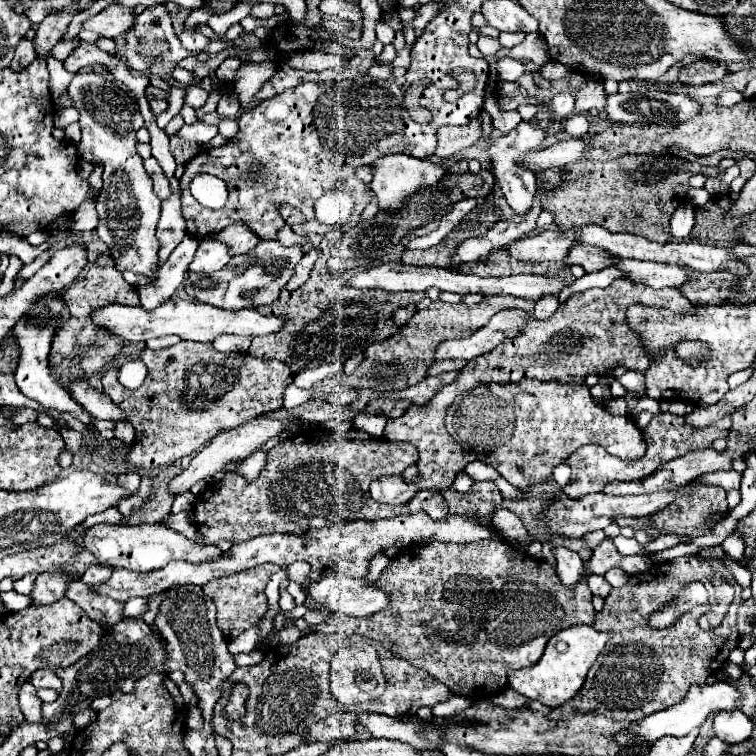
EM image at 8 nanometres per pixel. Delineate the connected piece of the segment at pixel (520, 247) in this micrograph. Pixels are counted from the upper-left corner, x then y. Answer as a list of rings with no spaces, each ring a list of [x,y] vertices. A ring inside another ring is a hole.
[[[545,230],[537,236],[525,236],[509,242],[505,246],[505,252],[513,256],[515,260],[531,260],[531,262],[543,262],[553,260],[559,262],[565,258],[567,250],[575,244],[573,230],[561,232],[561,230]]]

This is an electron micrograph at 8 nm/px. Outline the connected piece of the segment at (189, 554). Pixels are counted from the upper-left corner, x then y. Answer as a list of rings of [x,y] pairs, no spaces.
[[[97,524],[87,530],[85,536],[85,550],[89,550],[97,560],[111,568],[129,568],[135,572],[149,572],[163,568],[171,560],[185,560],[191,564],[203,564],[209,560],[219,560],[225,552],[219,546],[205,546],[195,544],[181,532],[167,528],[165,524],[139,524],[139,526],[111,526],[111,524]]]

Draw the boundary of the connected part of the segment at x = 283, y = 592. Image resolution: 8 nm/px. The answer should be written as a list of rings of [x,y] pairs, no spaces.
[[[285,579],[280,586],[280,600],[279,606],[283,611],[292,610],[295,607],[294,600],[292,596],[287,592],[286,588],[288,586],[289,579]]]

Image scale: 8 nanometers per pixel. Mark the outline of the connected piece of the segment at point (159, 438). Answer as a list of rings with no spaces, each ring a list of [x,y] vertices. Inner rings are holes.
[[[189,340],[159,350],[143,346],[131,354],[131,360],[141,360],[149,370],[141,388],[129,390],[121,386],[119,366],[107,368],[101,376],[103,394],[125,412],[125,418],[141,436],[141,440],[133,442],[119,468],[105,474],[105,482],[109,484],[115,484],[117,476],[129,468],[153,470],[173,464],[207,444],[217,432],[279,410],[283,406],[283,392],[293,382],[291,370],[281,360],[259,360],[241,352],[217,352],[211,344]]]

